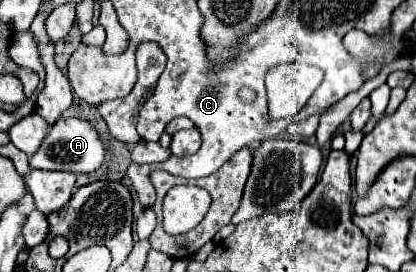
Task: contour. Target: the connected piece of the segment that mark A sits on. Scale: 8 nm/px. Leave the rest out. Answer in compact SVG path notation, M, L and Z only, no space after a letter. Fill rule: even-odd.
M68 117L58 119L48 137L42 141L36 155L30 159L32 169L52 169L52 171L70 171L70 173L92 173L104 163L106 147L90 121Z

